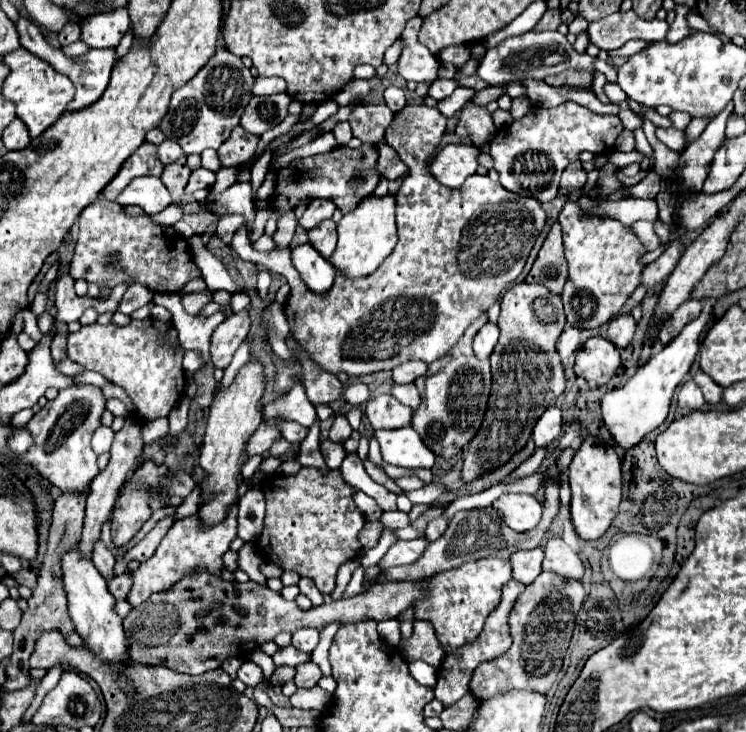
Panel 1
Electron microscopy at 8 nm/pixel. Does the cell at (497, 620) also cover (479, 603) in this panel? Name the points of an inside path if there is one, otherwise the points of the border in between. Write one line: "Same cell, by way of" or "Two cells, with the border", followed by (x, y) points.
Two cells, with the border (444, 654), (453, 653), (461, 646), (474, 642), (479, 637), (487, 616), (495, 610), (496, 605), (500, 602), (503, 586), (512, 579)

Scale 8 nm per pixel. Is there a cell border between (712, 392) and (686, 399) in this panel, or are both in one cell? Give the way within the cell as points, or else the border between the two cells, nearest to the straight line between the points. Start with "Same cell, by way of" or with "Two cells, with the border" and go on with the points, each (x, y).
Two cells, with the border (692, 378), (701, 387), (703, 396), (705, 397), (707, 404)

